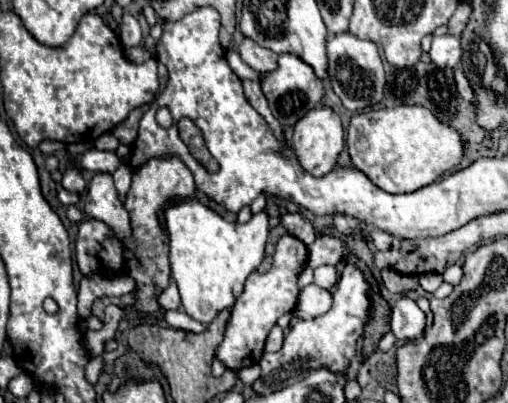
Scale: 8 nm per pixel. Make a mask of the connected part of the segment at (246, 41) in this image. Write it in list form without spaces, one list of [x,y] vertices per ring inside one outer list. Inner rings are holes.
[[[244,37],[240,47],[238,47],[238,53],[242,57],[242,61],[246,65],[250,65],[256,73],[260,75],[268,75],[272,73],[274,69],[278,69],[278,55],[270,49],[264,49],[260,47],[256,41],[252,41],[250,37]]]

